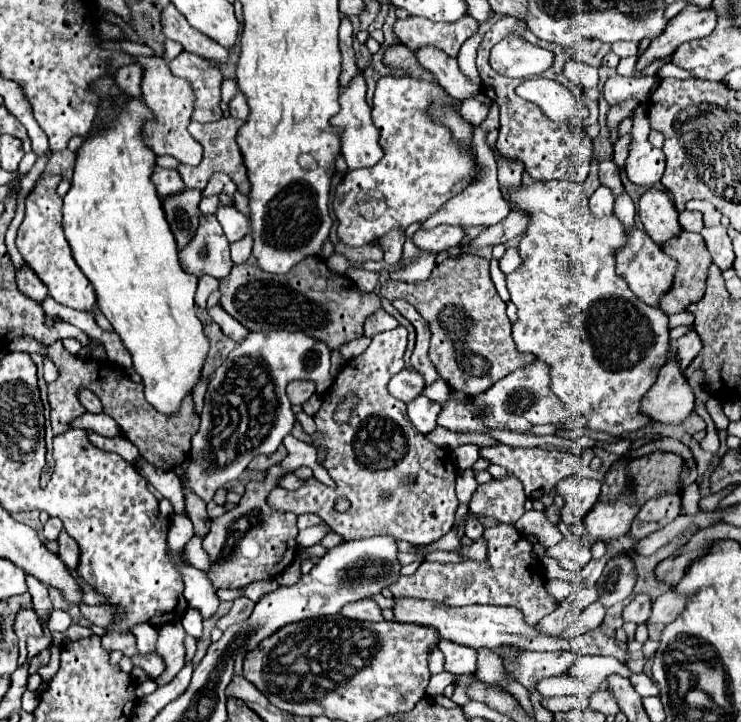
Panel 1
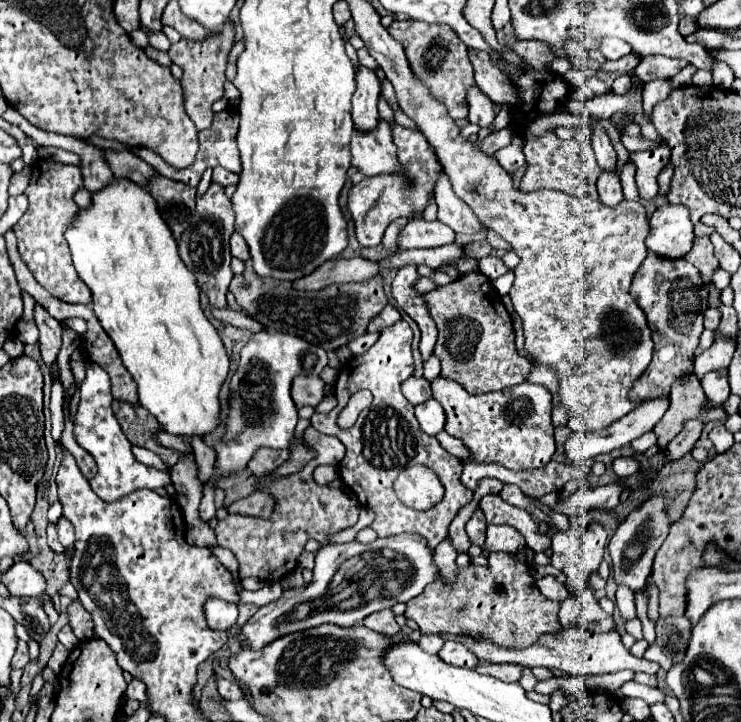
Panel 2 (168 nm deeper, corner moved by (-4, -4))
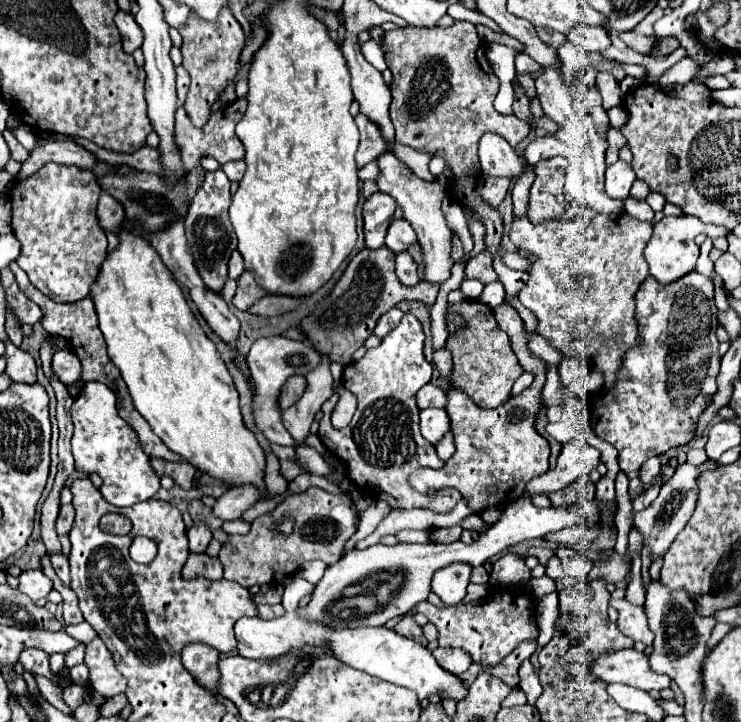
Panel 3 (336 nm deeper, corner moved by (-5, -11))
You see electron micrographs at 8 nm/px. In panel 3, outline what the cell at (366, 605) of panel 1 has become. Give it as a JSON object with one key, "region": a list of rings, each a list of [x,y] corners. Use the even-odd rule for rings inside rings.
{"region":[[[409,615],[401,617],[399,623],[397,623],[393,629],[395,629],[399,635],[403,635],[403,637],[411,637],[411,639],[419,639],[419,637],[423,637],[421,627],[419,627]]]}

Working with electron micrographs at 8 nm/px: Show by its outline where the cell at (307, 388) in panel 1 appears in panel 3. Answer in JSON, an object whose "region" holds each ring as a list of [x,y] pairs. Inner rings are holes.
{"region":[[[291,377],[291,379],[283,385],[283,389],[281,389],[279,407],[283,407],[283,411],[285,411],[285,409],[289,409],[291,405],[295,405],[297,399],[301,399],[301,395],[305,393],[305,385],[307,385],[305,377]]]}

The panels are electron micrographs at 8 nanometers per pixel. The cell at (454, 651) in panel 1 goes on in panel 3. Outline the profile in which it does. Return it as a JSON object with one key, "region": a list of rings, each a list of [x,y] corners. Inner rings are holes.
{"region":[[[437,647],[433,651],[437,663],[445,669],[445,671],[451,671],[453,675],[459,675],[459,673],[465,673],[467,667],[471,665],[471,657],[467,655],[467,651],[463,649],[445,649],[445,647]]]}

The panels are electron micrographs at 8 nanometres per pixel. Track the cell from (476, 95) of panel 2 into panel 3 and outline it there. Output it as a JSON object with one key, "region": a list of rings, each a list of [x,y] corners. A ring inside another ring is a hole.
{"region":[[[485,133],[479,141],[481,173],[495,177],[519,177],[525,165],[517,157],[515,149],[497,133]]]}

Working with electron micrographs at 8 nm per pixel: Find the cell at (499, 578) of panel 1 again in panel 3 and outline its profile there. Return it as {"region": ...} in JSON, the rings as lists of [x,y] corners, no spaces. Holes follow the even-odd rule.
{"region":[[[491,591],[489,595],[461,605],[459,611],[439,611],[429,601],[415,605],[415,613],[423,613],[439,631],[439,647],[461,647],[473,661],[495,665],[509,655],[521,641],[535,641],[539,625],[535,621],[535,601],[527,591]]]}

